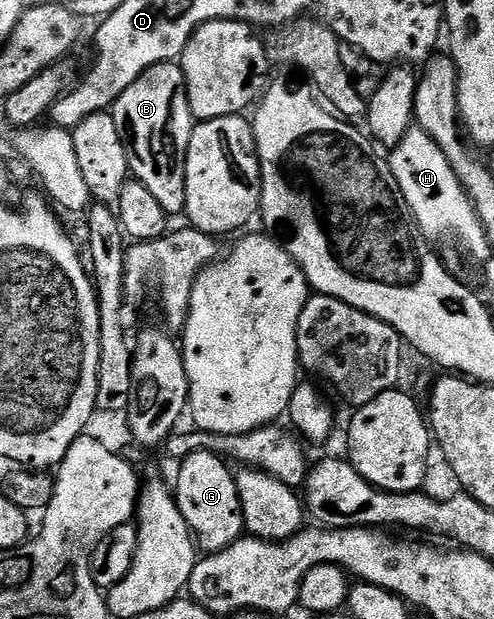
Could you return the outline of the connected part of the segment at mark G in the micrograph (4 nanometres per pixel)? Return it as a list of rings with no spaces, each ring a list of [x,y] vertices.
[[[206,450],[195,452],[180,459],[177,470],[175,497],[183,520],[187,520],[193,541],[205,554],[214,554],[235,544],[245,534],[245,521],[239,504],[237,479],[234,471],[228,470],[226,459]]]

